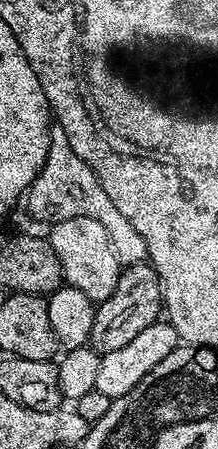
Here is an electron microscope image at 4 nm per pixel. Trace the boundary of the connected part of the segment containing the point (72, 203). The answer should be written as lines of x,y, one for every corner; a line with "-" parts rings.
58,124
51,127
51,139
49,140
49,156
45,156
43,171
35,177
33,184
27,189
25,206
27,210
39,222
54,224
61,220
73,220
77,216
85,216
89,220
97,220
97,224
105,227
109,232
109,240
117,252
120,263
124,267
132,266
138,262
148,261
145,240
141,240
141,232
117,212
117,207
109,196
105,196
105,188
97,180
93,168
69,148
69,136

